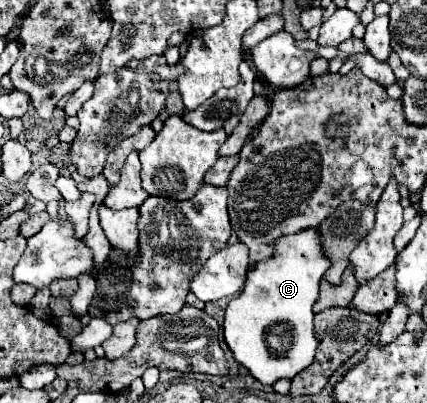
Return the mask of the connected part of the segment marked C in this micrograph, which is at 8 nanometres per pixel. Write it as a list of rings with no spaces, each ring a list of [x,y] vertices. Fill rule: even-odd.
[[[318,229],[282,235],[272,243],[272,249],[274,251],[268,259],[258,261],[246,271],[244,289],[228,303],[224,319],[224,341],[234,353],[234,359],[264,385],[272,385],[282,377],[292,379],[314,361],[318,339],[314,331],[312,305],[318,299],[320,279],[330,267]],[[276,323],[288,323],[292,327],[294,339],[284,355],[274,353],[266,345],[266,333]]]

